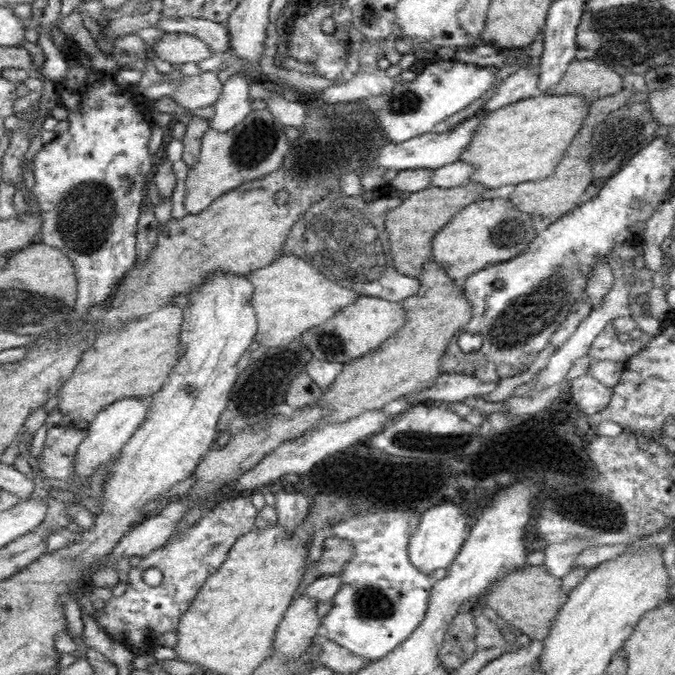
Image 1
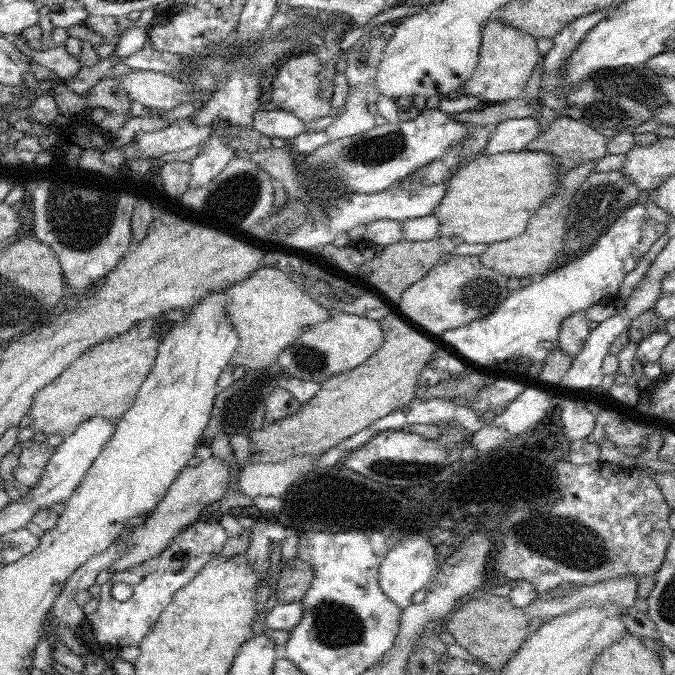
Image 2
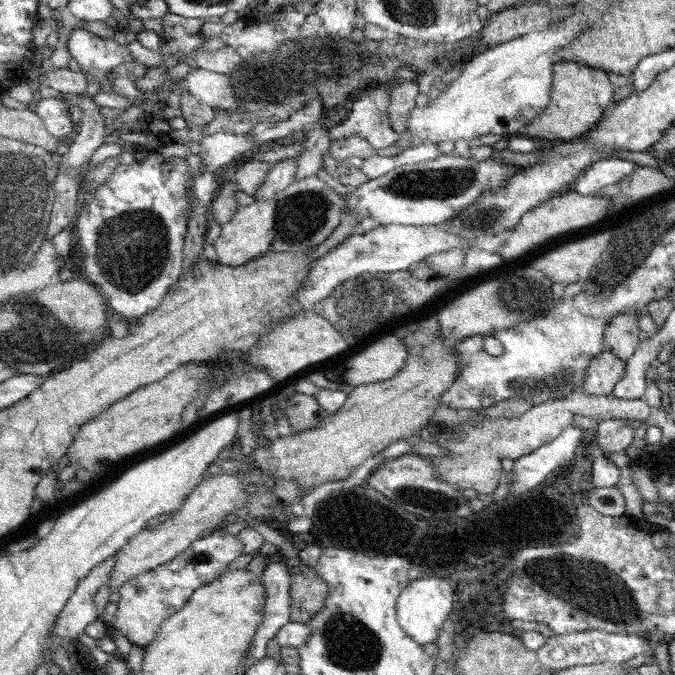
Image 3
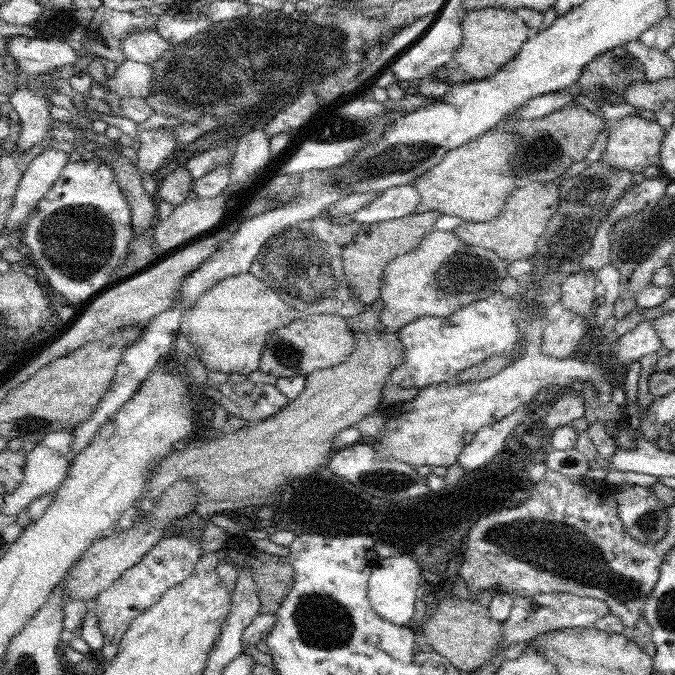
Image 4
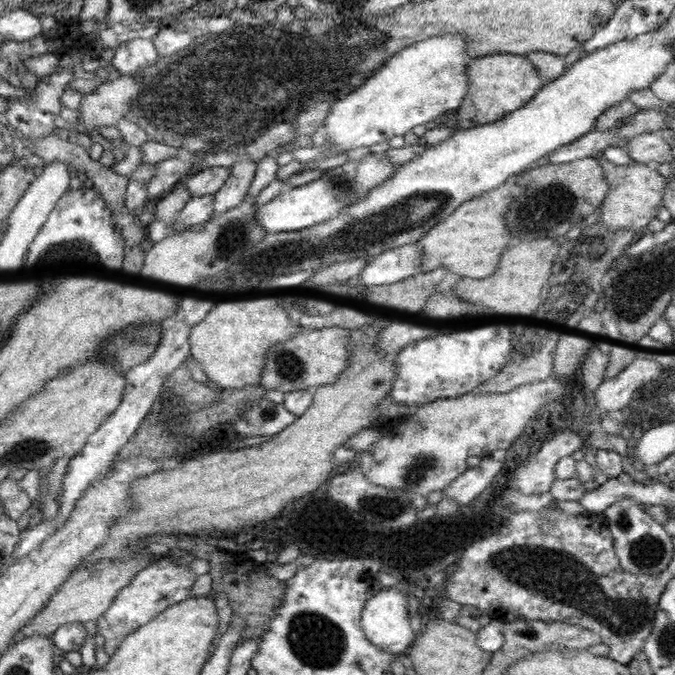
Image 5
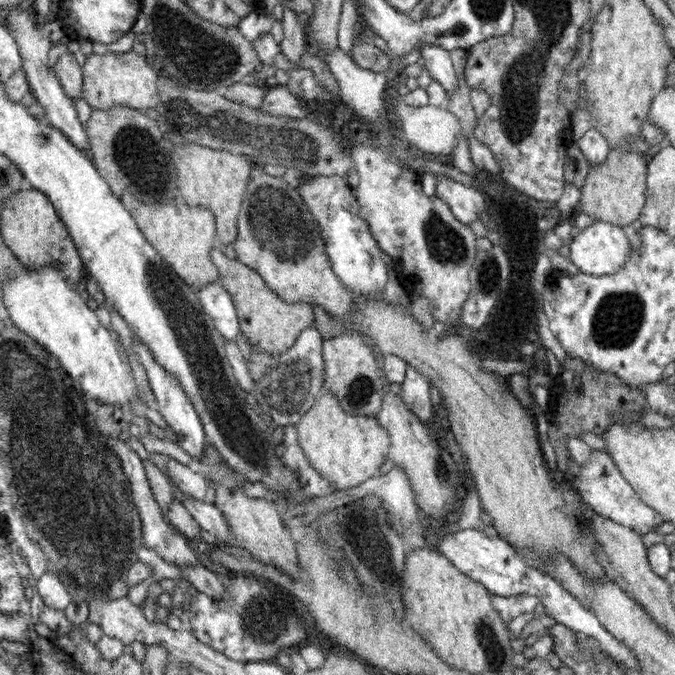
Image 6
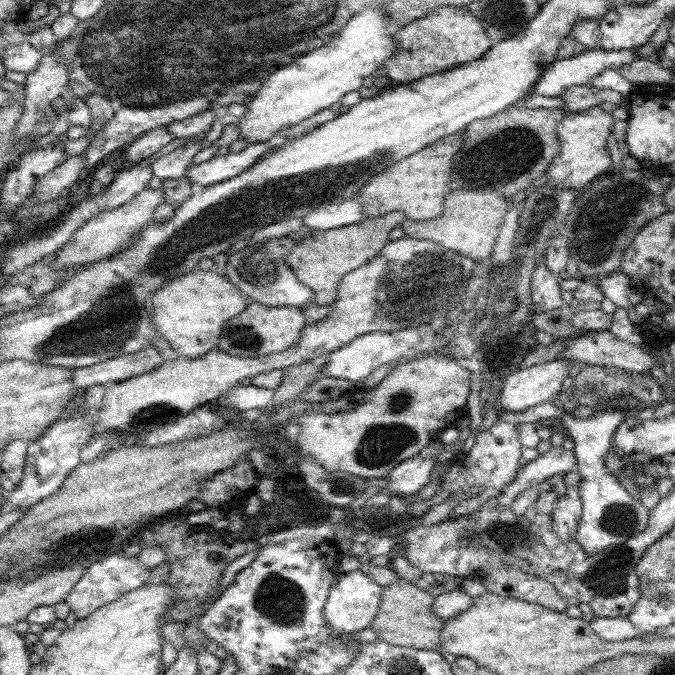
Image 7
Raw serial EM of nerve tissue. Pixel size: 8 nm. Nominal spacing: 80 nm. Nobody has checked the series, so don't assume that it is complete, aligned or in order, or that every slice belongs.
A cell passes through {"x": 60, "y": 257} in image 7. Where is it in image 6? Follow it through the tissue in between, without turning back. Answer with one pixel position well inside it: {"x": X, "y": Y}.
{"x": 256, "y": 523}

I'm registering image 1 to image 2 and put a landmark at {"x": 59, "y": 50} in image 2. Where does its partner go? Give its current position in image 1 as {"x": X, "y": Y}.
{"x": 69, "y": 16}

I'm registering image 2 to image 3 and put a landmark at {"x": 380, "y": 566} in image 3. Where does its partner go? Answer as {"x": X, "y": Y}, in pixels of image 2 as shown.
{"x": 357, "y": 541}

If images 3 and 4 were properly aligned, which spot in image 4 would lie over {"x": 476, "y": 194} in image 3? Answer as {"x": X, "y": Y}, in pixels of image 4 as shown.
{"x": 396, "y": 135}

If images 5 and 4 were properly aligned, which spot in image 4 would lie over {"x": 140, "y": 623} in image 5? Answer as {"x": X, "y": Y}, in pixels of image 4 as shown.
{"x": 142, "y": 606}

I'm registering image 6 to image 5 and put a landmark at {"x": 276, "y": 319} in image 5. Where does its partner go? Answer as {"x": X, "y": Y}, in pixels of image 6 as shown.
{"x": 322, "y": 404}

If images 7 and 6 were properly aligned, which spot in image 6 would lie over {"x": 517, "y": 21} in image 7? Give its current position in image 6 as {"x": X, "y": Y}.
{"x": 8, "y": 167}

